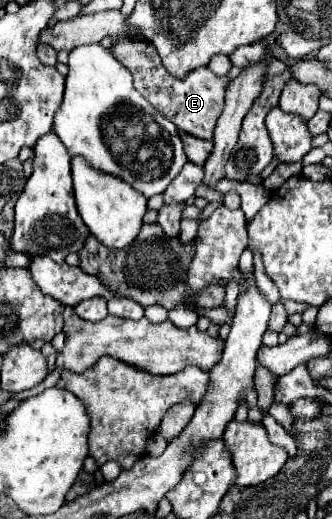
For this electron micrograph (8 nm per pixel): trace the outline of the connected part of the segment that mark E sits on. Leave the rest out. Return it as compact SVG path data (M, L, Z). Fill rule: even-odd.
M123 36L113 46L113 54L121 64L125 64L127 70L131 70L135 88L149 104L155 106L157 112L169 118L179 130L185 130L203 140L211 140L215 122L223 112L225 88L235 76L241 74L237 66L233 66L231 76L225 76L225 78L215 76L209 68L197 68L195 72L191 72L191 76L187 76L187 80L171 80L171 74L165 72L159 60L159 54L155 52L155 46L147 40L135 40L135 38Z

